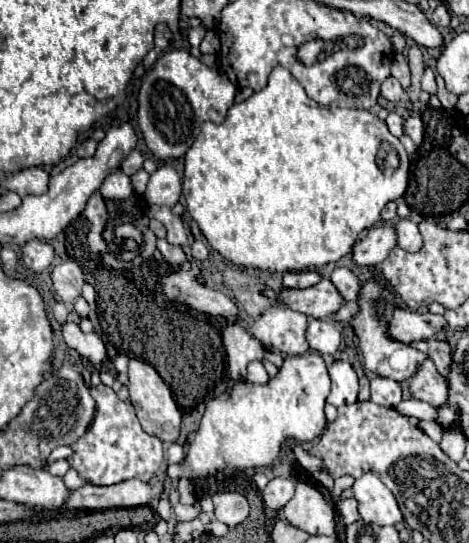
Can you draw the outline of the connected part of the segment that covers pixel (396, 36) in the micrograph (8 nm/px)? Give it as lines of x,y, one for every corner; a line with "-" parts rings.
367,18
373,26
377,26
377,28
381,28
389,38
391,38
391,42
393,42
393,46
395,46
395,50
397,52
403,52
403,48
405,48
405,36
401,34
401,32
397,32
397,30
393,30
393,28
389,28
387,24
383,24
383,22
377,22
377,20
373,20
373,18

